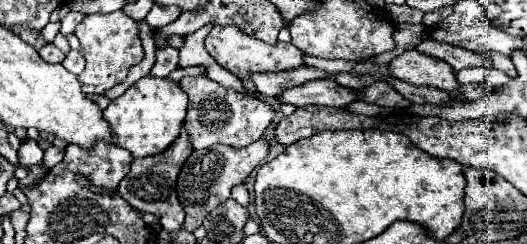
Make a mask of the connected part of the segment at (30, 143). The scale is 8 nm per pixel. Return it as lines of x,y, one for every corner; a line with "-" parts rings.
26,140
26,142
22,142
22,146
18,148
18,156
20,156
20,164
22,164
22,166
42,164
42,154
44,154
44,150
38,146
36,140

